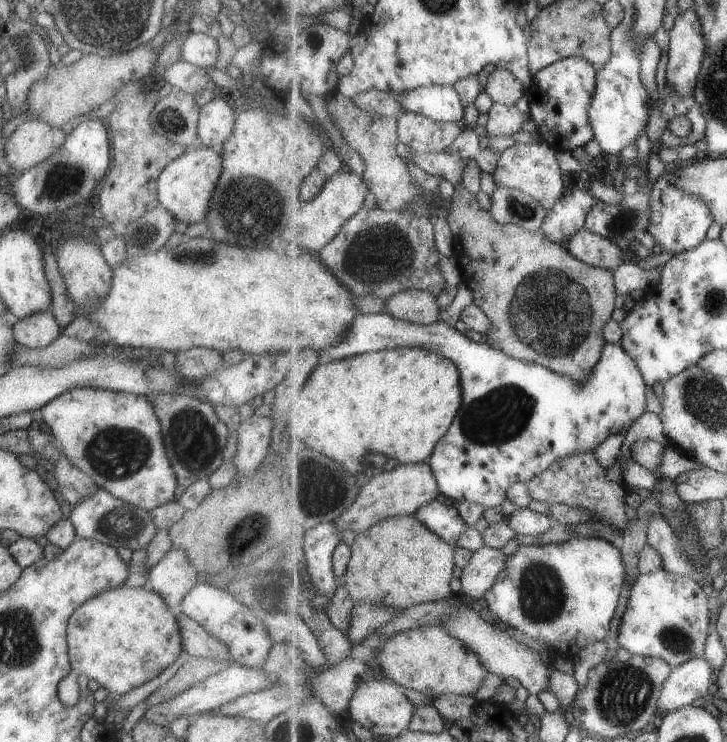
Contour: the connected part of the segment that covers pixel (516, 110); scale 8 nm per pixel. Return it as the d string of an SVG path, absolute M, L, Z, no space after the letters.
M498 102L489 113L489 135L514 137L520 130L525 130L524 122L534 121L530 112L522 105L509 106Z

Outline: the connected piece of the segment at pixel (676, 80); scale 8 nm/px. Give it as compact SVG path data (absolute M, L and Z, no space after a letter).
M687 10L677 19L671 35L670 62L667 80L674 92L695 96L695 89L706 62L708 42L704 36L704 22L697 10Z

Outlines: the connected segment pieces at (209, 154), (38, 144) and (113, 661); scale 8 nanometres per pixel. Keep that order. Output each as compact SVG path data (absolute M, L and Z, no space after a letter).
M207 147L188 148L176 160L168 162L166 168L162 170L156 182L159 205L168 210L174 219L186 225L202 222L208 214L210 198L214 194L220 174L222 174L222 160L218 153Z
M36 120L24 122L5 141L5 156L11 170L24 172L47 160L66 141L60 127Z
M114 586L80 604L68 620L70 665L115 696L123 696L156 678L182 652L177 611L158 592L140 587Z

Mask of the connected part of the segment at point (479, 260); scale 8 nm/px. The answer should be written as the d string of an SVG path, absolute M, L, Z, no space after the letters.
M464 185L456 188L449 224L454 235L455 255L461 261L463 281L474 294L477 303L490 316L492 328L485 339L488 344L509 356L550 368L566 378L586 384L604 358L608 346L606 326L616 308L618 286L616 274L610 268L591 266L579 260L568 245L556 243L543 230L532 232L516 224L504 224L491 211L480 207L478 196Z

